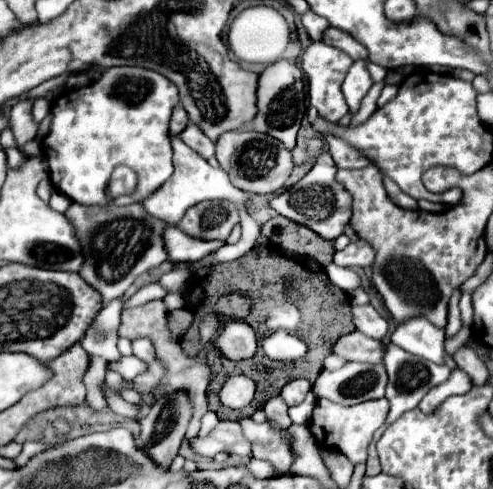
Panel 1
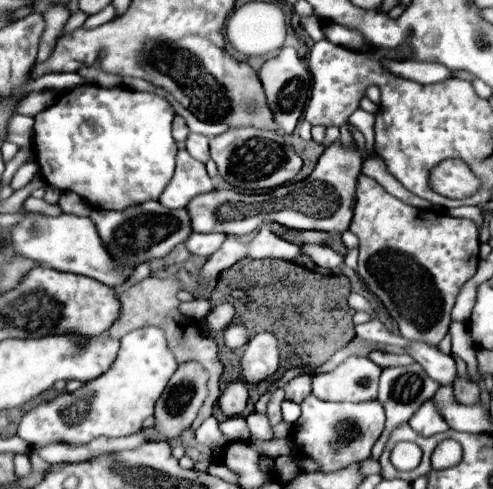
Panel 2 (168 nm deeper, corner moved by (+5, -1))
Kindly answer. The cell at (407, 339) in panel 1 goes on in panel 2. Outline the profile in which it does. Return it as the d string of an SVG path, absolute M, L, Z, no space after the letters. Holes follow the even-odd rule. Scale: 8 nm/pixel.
M412 342L408 346L412 358L426 370L426 374L438 382L438 386L452 386L456 380L456 362L452 356L444 356L438 348L430 348L428 344Z

